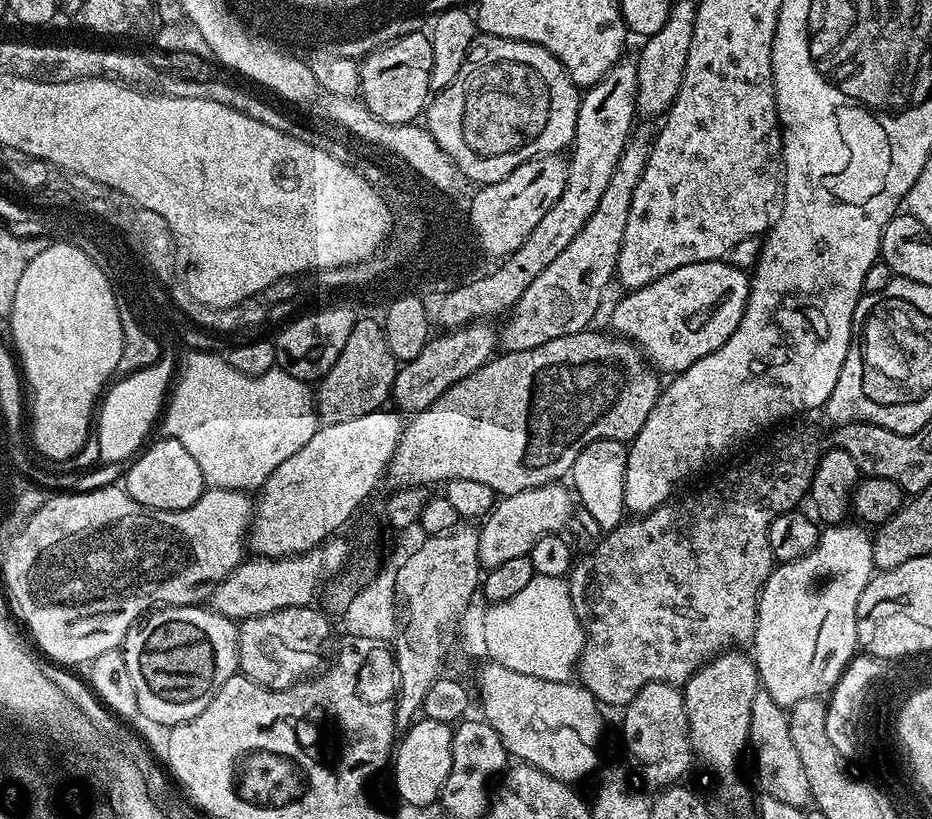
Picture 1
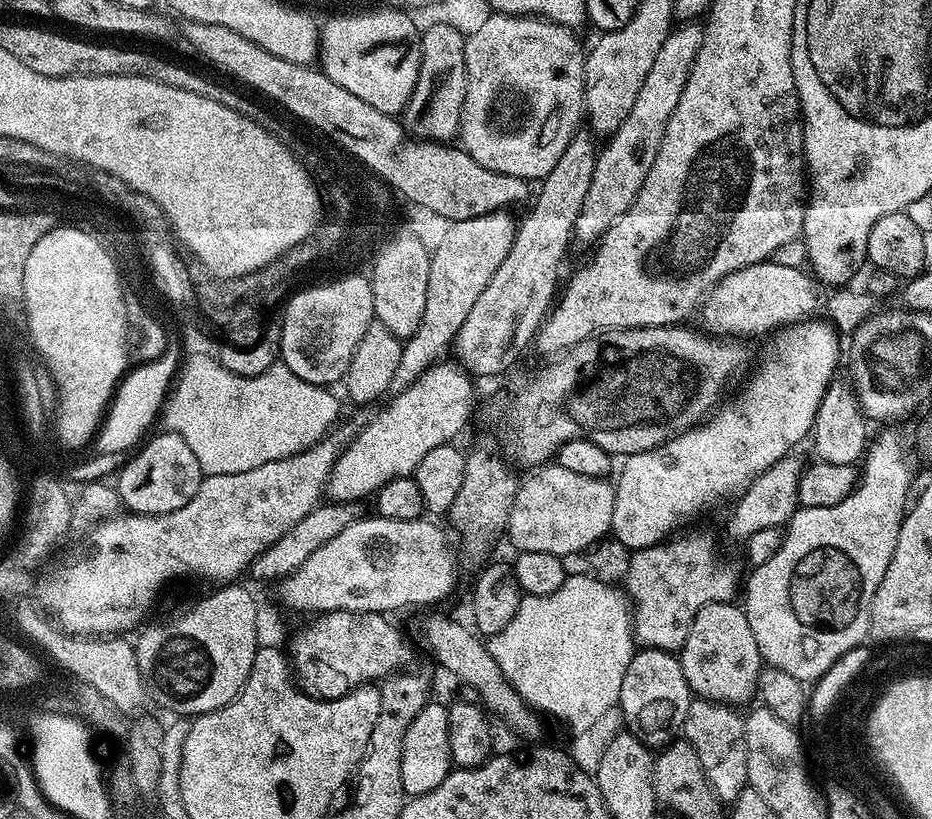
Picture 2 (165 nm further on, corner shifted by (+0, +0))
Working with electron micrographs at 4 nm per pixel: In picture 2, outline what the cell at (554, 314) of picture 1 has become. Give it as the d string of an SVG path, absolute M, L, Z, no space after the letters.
M684 22L673 27L666 42L662 42L650 71L642 81L642 90L638 90L638 98L634 98L630 114L626 114L622 126L607 137L605 144L608 145L597 151L594 179L590 181L590 190L586 194L586 202L582 202L576 223L574 236L577 241L595 245L604 232L610 230L622 214L626 214L638 190L642 190L642 182L646 182L646 174L650 174L650 166L654 166L654 158L658 158L658 146L662 146L666 122L670 122L670 114L674 114L674 106L678 106L678 98L682 98L686 78L690 78L703 37L704 30L699 23Z

